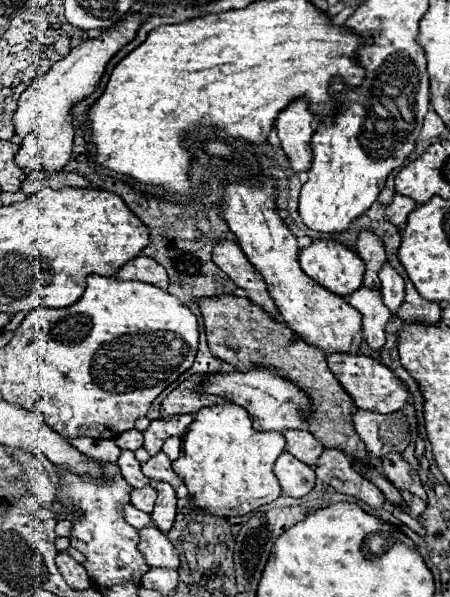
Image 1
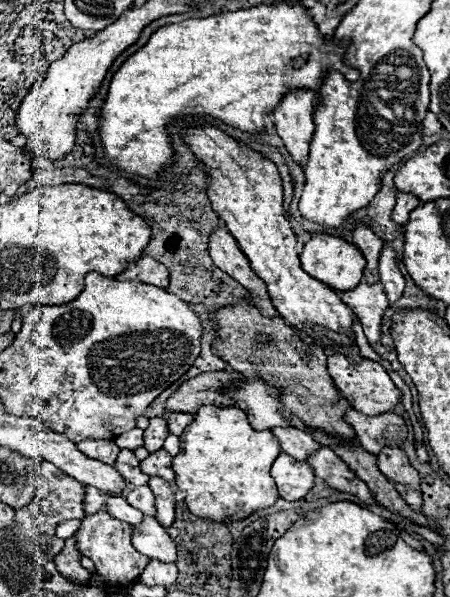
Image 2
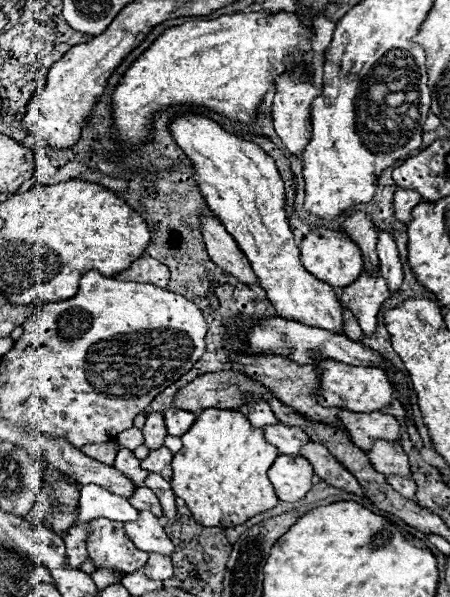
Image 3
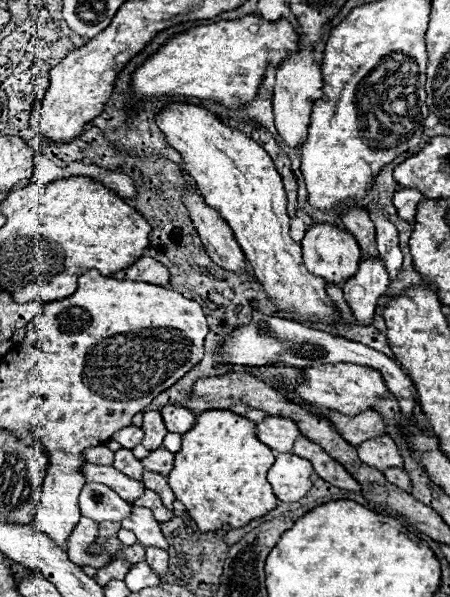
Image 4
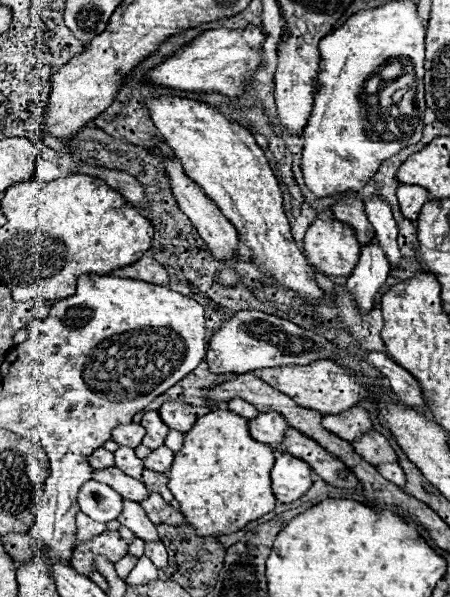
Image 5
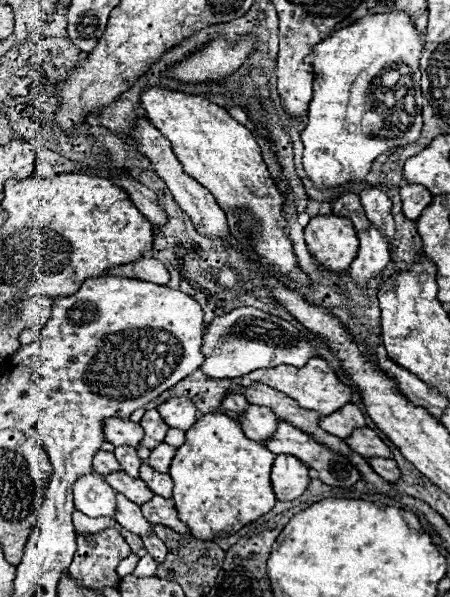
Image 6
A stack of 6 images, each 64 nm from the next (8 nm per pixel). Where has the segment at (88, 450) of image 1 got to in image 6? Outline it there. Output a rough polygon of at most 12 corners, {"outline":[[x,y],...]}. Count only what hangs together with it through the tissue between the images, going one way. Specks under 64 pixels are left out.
{"outline":[[96,452],[92,466],[98,474],[120,470],[114,452]]}

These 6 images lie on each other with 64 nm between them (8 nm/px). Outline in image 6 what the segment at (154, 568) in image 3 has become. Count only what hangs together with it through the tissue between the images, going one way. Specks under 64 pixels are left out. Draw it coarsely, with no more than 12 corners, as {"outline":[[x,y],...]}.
{"outline":[[156,534],[144,536],[144,548],[156,560],[164,562],[168,554],[164,542]]}

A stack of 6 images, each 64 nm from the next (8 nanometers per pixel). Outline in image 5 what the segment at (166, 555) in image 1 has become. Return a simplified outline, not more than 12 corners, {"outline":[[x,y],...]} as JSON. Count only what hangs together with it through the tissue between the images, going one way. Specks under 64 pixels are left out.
{"outline":[[124,502],[118,522],[144,542],[162,542],[136,502]]}

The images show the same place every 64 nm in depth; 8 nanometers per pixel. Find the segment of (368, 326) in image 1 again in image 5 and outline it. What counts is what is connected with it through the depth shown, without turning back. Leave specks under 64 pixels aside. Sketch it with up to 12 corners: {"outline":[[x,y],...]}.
{"outline":[[372,238],[346,282],[362,314],[390,276],[390,264]]}

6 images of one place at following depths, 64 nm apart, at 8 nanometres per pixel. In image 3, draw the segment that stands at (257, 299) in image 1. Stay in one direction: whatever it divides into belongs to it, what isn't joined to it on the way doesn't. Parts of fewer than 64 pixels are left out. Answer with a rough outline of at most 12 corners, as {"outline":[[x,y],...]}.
{"outline":[[210,212],[200,232],[212,262],[248,286],[260,280]]}

